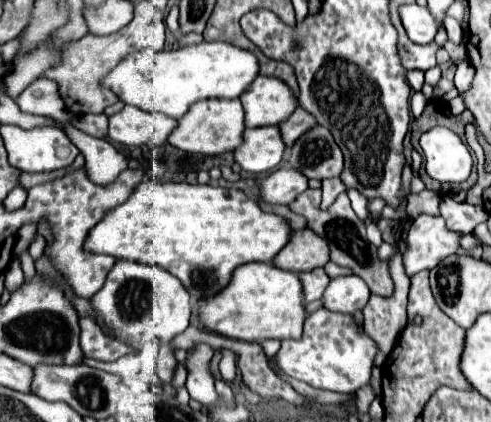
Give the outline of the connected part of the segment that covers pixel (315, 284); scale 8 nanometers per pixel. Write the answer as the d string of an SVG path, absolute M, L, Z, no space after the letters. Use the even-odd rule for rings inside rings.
M323 268L303 272L303 274L299 274L299 280L301 280L301 284L303 284L303 296L305 296L305 302L319 300L323 288L329 284L329 276L325 274Z

